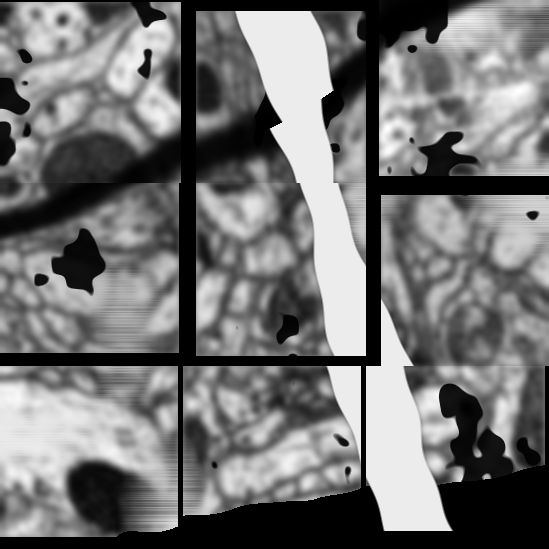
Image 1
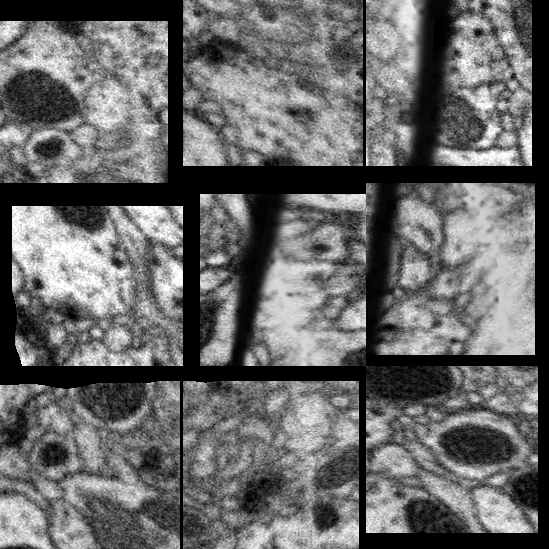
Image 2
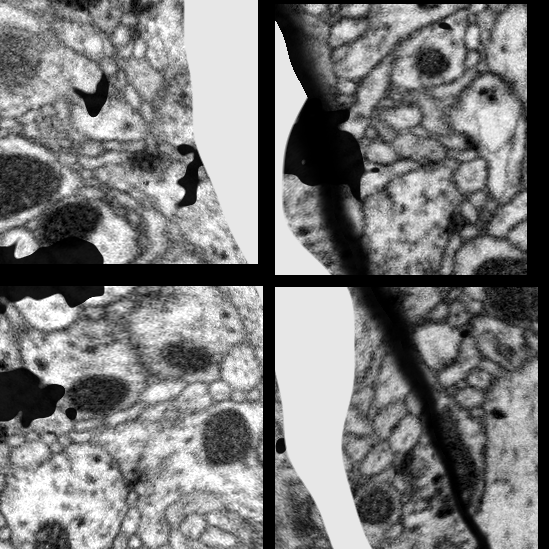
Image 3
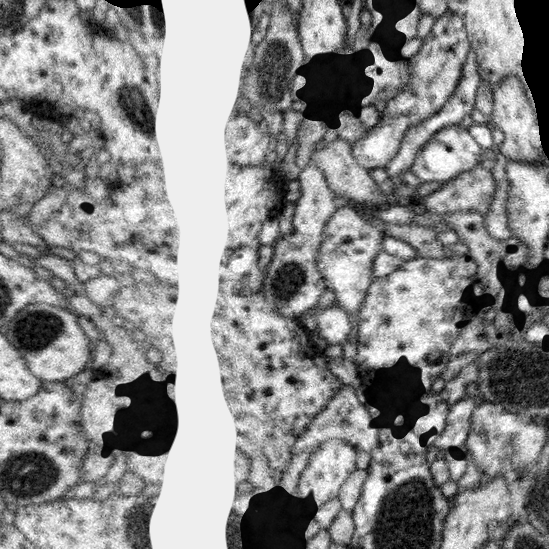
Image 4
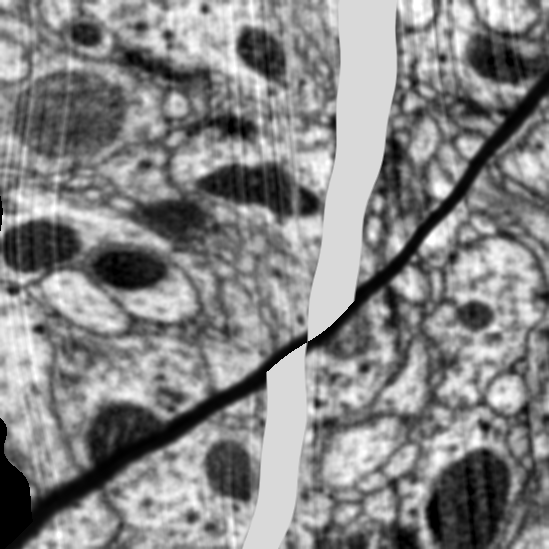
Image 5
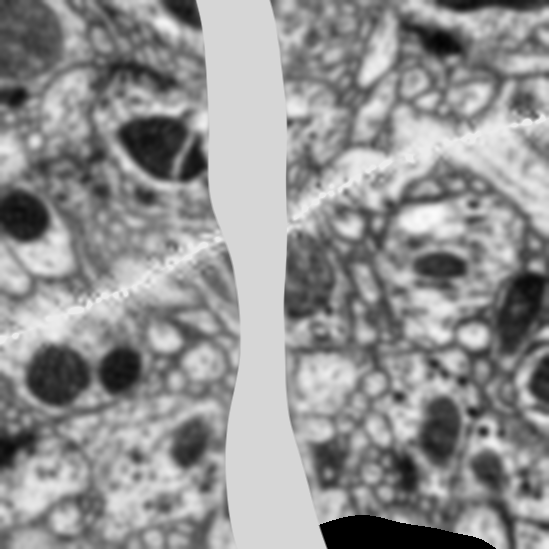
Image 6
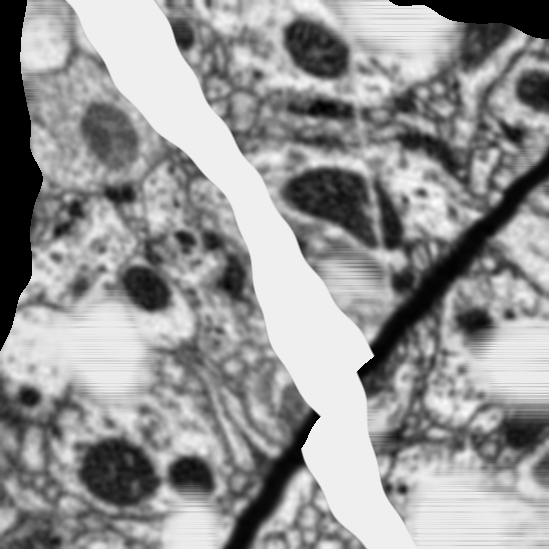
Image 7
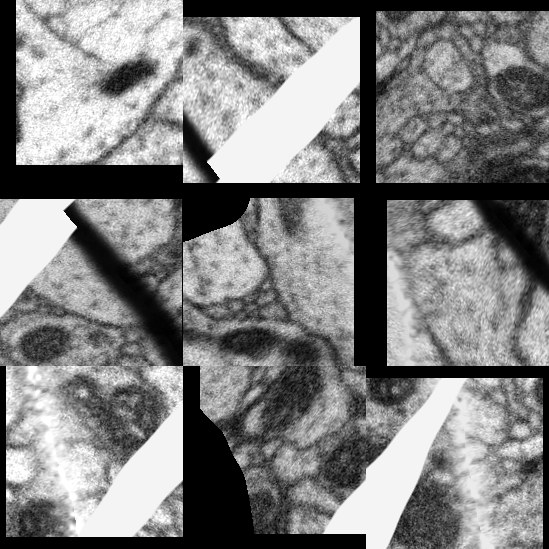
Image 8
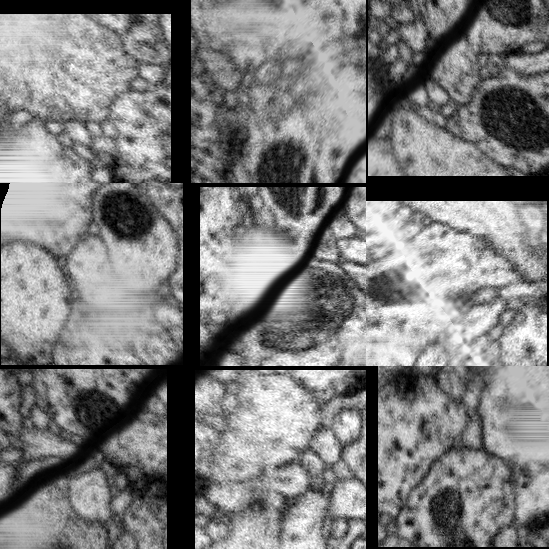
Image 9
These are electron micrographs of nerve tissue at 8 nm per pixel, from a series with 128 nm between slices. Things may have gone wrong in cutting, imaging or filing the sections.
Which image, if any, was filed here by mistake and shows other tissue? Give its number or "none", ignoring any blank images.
8

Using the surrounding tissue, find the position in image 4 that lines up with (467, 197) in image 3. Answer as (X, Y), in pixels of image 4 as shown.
(487, 281)

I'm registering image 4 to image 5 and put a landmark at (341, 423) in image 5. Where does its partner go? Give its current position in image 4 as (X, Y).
(293, 461)

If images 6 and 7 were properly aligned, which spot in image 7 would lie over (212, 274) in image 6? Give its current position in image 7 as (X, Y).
(299, 410)

